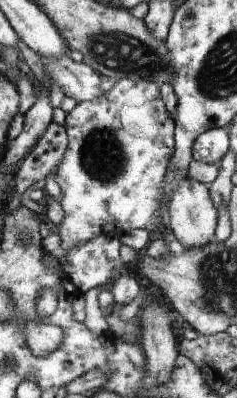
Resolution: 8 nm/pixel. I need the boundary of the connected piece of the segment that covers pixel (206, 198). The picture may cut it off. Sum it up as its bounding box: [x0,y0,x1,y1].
[168,177,218,251]

